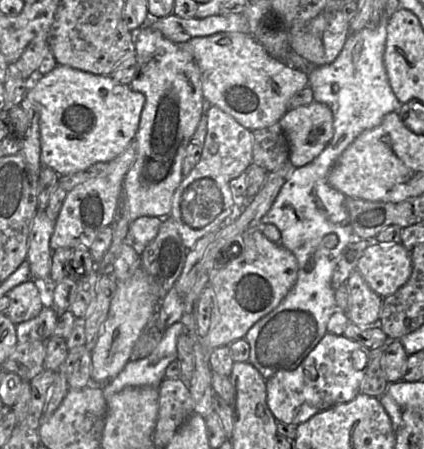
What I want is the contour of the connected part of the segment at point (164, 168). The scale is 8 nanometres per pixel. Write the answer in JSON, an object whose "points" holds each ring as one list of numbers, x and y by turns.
{"points":[[148,22,134,34,137,67,129,86,133,91,143,93,146,100,135,136,136,160,124,178,124,191,129,204,131,222,142,216,170,217,173,194,184,178,182,164,186,148,206,112,207,104,201,88,199,67,189,52,164,37]]}

